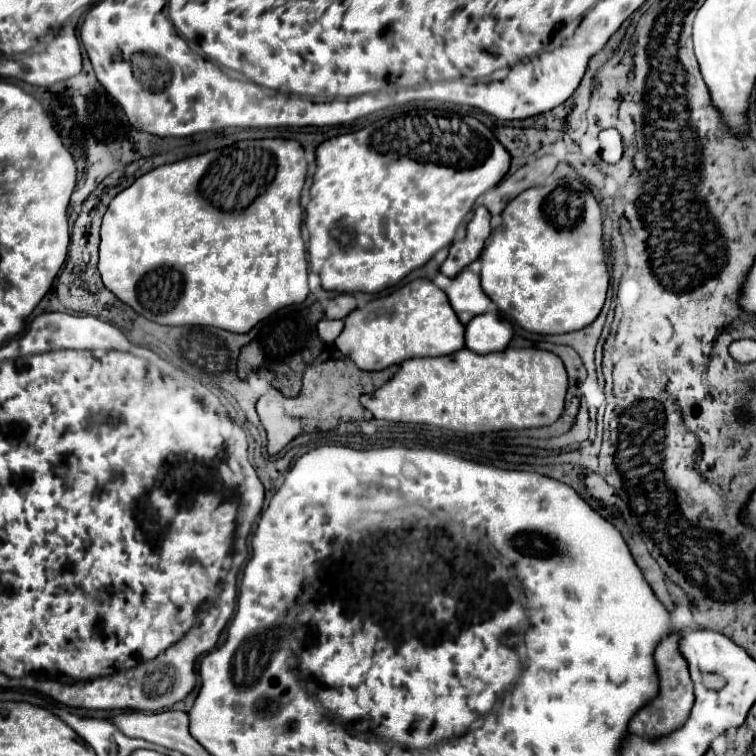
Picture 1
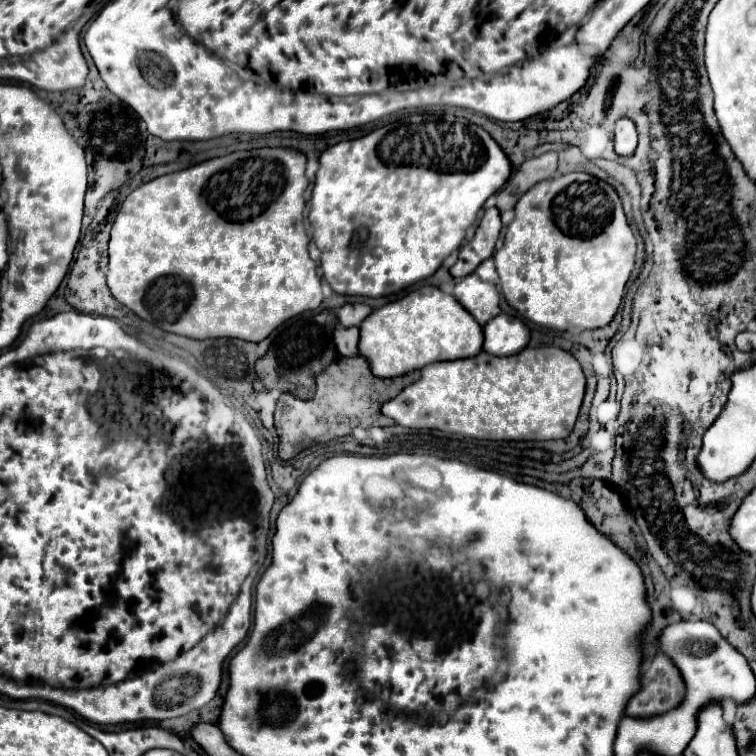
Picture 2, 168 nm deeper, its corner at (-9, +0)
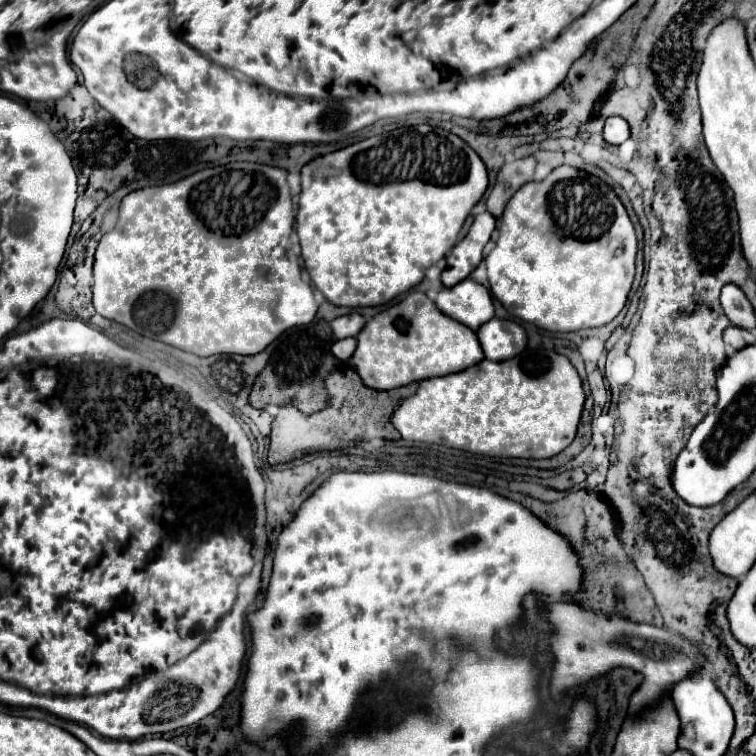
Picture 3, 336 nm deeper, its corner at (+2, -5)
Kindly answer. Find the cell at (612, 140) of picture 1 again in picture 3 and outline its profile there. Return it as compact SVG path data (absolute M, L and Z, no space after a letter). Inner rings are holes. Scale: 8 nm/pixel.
M609 117L605 121L605 141L609 145L621 145L625 139L629 139L629 125L621 117Z

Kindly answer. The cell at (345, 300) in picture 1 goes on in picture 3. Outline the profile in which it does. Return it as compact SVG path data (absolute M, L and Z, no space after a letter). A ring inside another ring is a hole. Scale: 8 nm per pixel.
M351 313L351 315L343 315L337 317L329 323L329 327L333 329L333 335L337 339L345 339L345 337L357 337L357 333L361 331L361 327L365 325L365 317L359 313Z

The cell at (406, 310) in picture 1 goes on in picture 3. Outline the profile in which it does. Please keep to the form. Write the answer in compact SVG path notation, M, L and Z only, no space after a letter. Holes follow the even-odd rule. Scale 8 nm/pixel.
M415 291L367 321L357 335L357 349L349 365L355 367L367 387L395 389L419 379L463 371L483 357L477 335L469 327L449 319L425 293Z

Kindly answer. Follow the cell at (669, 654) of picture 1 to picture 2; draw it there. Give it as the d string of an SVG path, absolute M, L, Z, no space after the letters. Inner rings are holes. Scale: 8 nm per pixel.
M656 654L640 676L640 690L626 704L626 714L648 718L676 708L684 698L684 682L676 666L664 654Z

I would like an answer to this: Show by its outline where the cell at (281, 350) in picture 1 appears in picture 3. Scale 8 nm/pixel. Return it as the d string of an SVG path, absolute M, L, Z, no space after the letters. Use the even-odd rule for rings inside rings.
M323 321L291 327L289 331L281 333L279 339L275 341L275 349L269 357L265 371L261 371L257 383L253 385L249 403L253 407L265 407L267 403L273 405L289 403L307 415L327 407L327 391L323 387L323 379L339 365L339 361L329 351L331 343L333 343L333 333L327 329Z

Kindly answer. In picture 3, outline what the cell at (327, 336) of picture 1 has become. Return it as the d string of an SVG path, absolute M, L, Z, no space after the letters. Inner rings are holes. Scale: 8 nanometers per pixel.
M353 337L349 339L337 339L333 341L331 345L331 353L339 359L339 361L349 361L351 355L355 353L355 347L357 347L357 341Z

